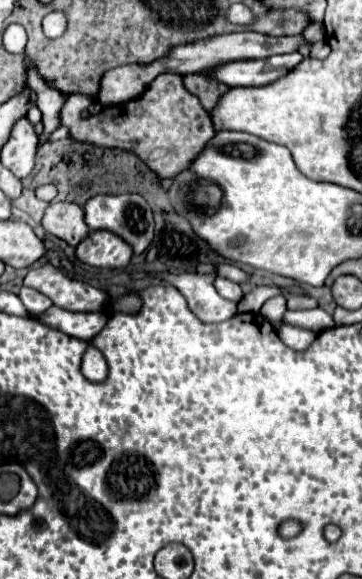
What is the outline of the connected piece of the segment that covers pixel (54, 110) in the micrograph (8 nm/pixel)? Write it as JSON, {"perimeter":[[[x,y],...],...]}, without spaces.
{"perimeter":[[[30,69],[30,71],[28,71],[28,81],[26,81],[26,85],[32,87],[32,89],[38,93],[36,105],[38,105],[40,111],[42,111],[42,123],[44,123],[44,131],[38,135],[38,143],[44,145],[44,143],[50,139],[50,135],[62,125],[62,123],[60,123],[60,105],[64,103],[64,99],[68,99],[68,95],[50,89],[50,87],[44,83],[44,79],[38,75],[36,69]]]}

